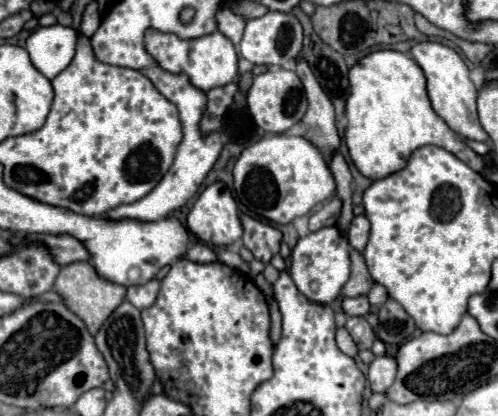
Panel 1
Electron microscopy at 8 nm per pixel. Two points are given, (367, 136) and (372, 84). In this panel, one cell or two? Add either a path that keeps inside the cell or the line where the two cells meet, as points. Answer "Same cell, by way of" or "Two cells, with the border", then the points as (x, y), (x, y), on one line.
Same cell, by way of (377, 110)

